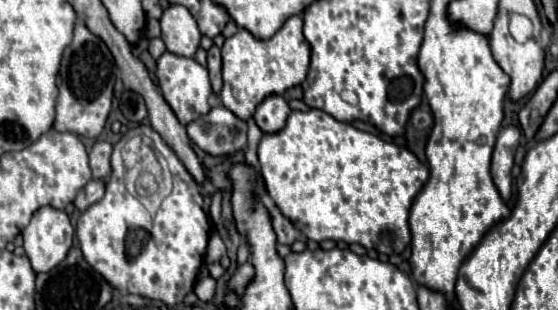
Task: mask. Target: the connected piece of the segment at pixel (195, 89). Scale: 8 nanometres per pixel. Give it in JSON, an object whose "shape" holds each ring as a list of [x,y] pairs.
{"shape":[[[165,52],[157,60],[157,80],[159,80],[159,88],[161,88],[163,98],[173,108],[175,116],[179,118],[179,122],[183,126],[191,124],[195,118],[199,118],[199,114],[207,114],[207,110],[211,110],[209,98],[211,98],[213,90],[209,84],[207,68],[203,68],[193,58],[183,58],[183,56],[175,56],[171,52]]]}

